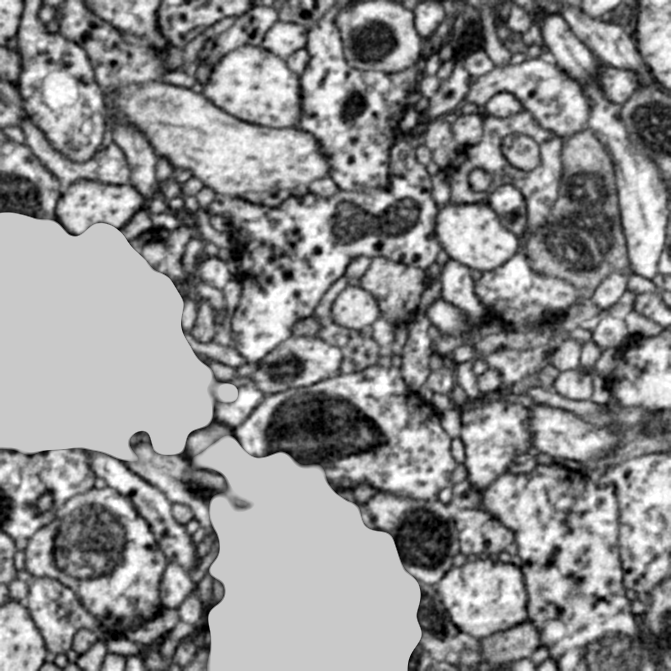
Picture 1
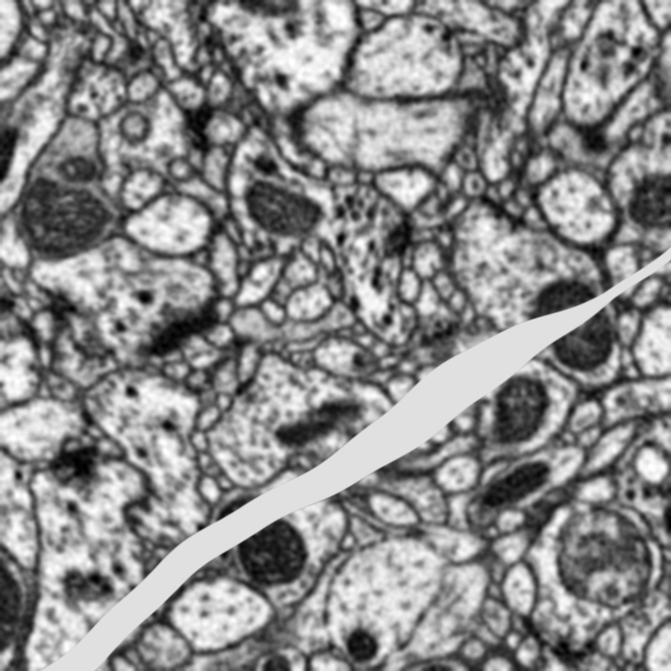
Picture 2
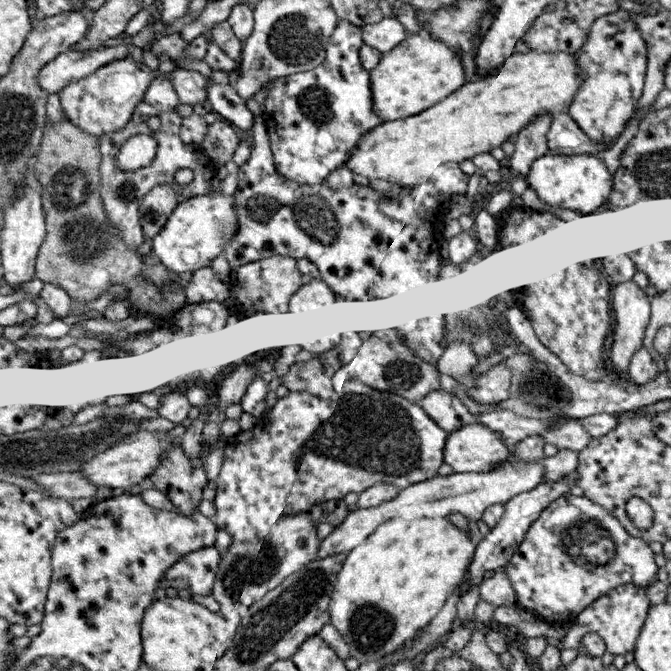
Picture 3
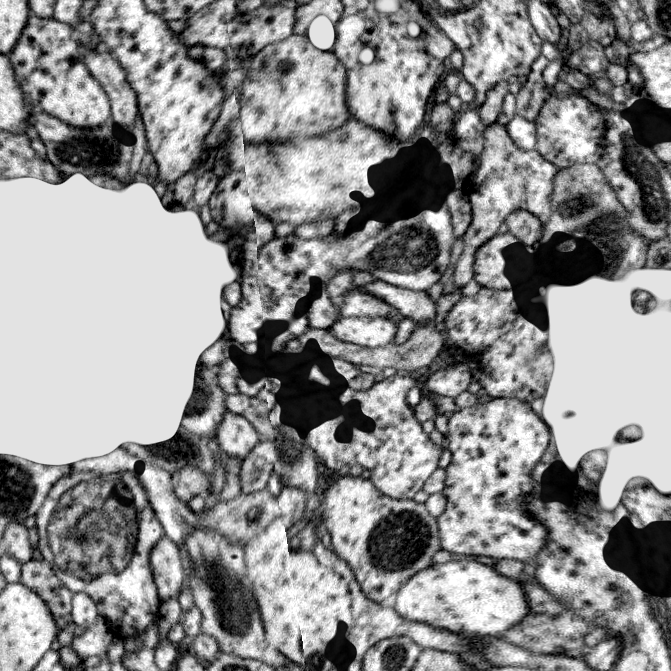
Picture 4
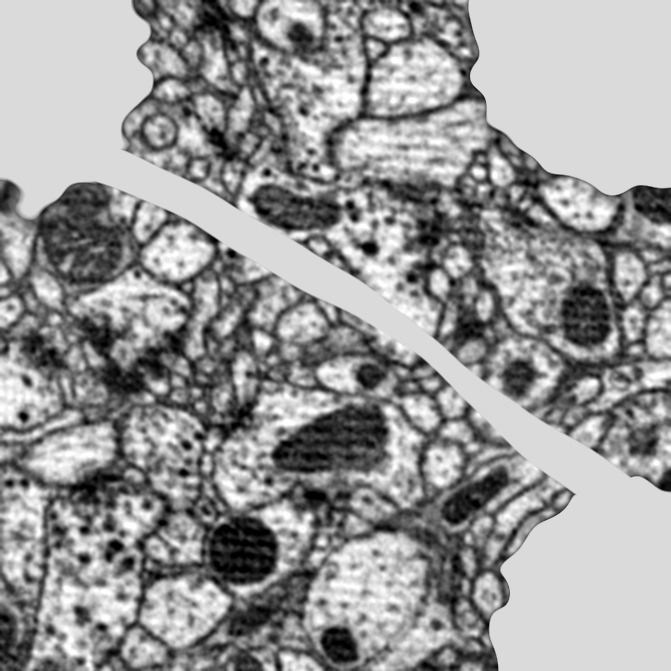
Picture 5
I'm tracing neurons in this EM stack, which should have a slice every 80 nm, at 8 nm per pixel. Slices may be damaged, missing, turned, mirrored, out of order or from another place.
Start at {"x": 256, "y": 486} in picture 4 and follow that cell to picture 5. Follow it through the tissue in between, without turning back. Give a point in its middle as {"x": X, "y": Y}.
{"x": 293, "y": 436}

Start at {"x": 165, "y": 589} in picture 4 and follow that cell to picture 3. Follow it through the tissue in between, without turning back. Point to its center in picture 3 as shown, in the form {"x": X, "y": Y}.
{"x": 496, "y": 591}

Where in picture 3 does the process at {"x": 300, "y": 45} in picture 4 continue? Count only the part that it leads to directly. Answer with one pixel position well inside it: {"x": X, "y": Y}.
{"x": 419, "y": 71}

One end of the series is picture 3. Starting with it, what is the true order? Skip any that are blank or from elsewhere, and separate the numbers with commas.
3, 1, 5, 2, 4

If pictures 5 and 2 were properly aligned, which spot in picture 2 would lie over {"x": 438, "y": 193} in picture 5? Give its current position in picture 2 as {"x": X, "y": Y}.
{"x": 427, "y": 188}

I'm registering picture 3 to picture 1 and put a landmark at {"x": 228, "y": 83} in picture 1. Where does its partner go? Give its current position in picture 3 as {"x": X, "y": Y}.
{"x": 432, "y": 73}

